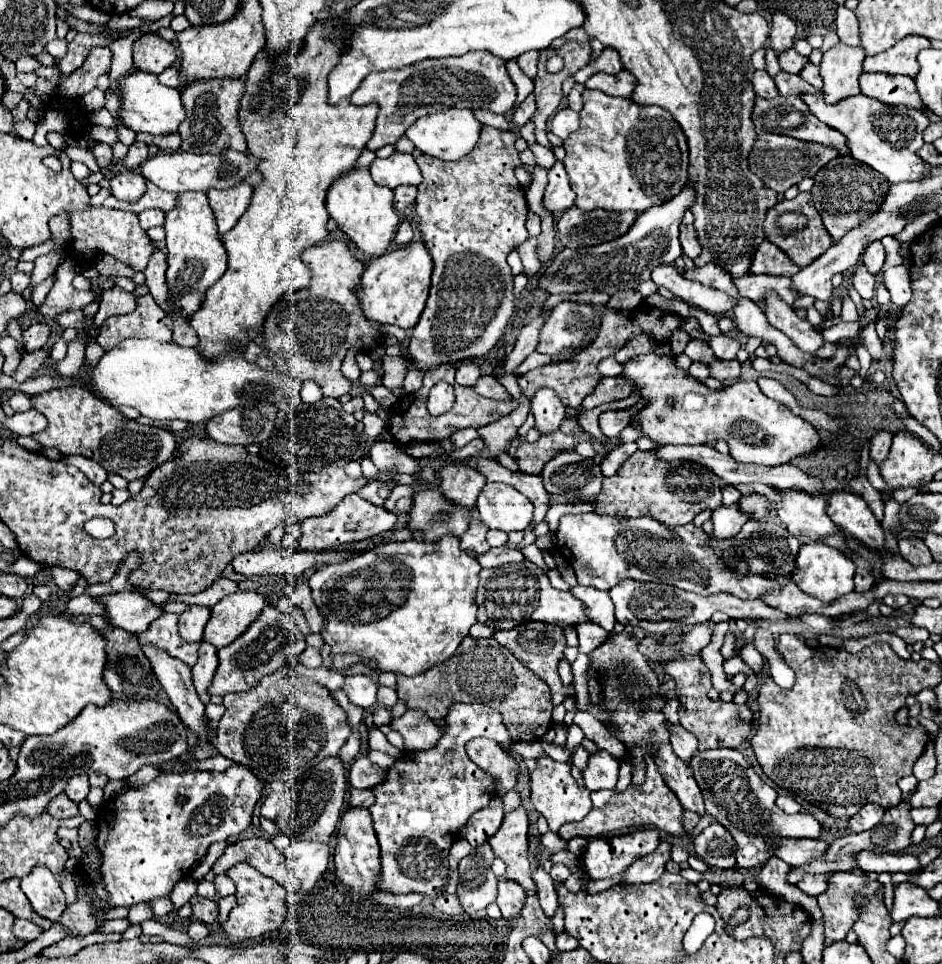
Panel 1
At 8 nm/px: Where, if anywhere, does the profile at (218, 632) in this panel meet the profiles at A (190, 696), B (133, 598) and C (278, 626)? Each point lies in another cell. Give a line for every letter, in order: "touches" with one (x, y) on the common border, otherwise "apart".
A: apart
B: apart
C: touches (245, 629)

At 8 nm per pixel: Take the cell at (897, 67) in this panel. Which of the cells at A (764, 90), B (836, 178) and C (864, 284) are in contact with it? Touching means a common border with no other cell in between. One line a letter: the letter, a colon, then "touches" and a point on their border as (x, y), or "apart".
A: apart
B: apart
C: apart

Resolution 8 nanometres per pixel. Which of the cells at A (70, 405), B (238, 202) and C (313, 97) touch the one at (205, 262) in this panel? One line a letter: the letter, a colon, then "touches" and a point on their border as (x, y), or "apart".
A: apart
B: touches (213, 215)
C: touches (217, 279)

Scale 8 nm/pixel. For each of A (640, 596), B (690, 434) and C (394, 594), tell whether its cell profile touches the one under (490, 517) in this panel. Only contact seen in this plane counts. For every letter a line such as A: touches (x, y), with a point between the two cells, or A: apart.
A: apart
B: apart
C: apart

